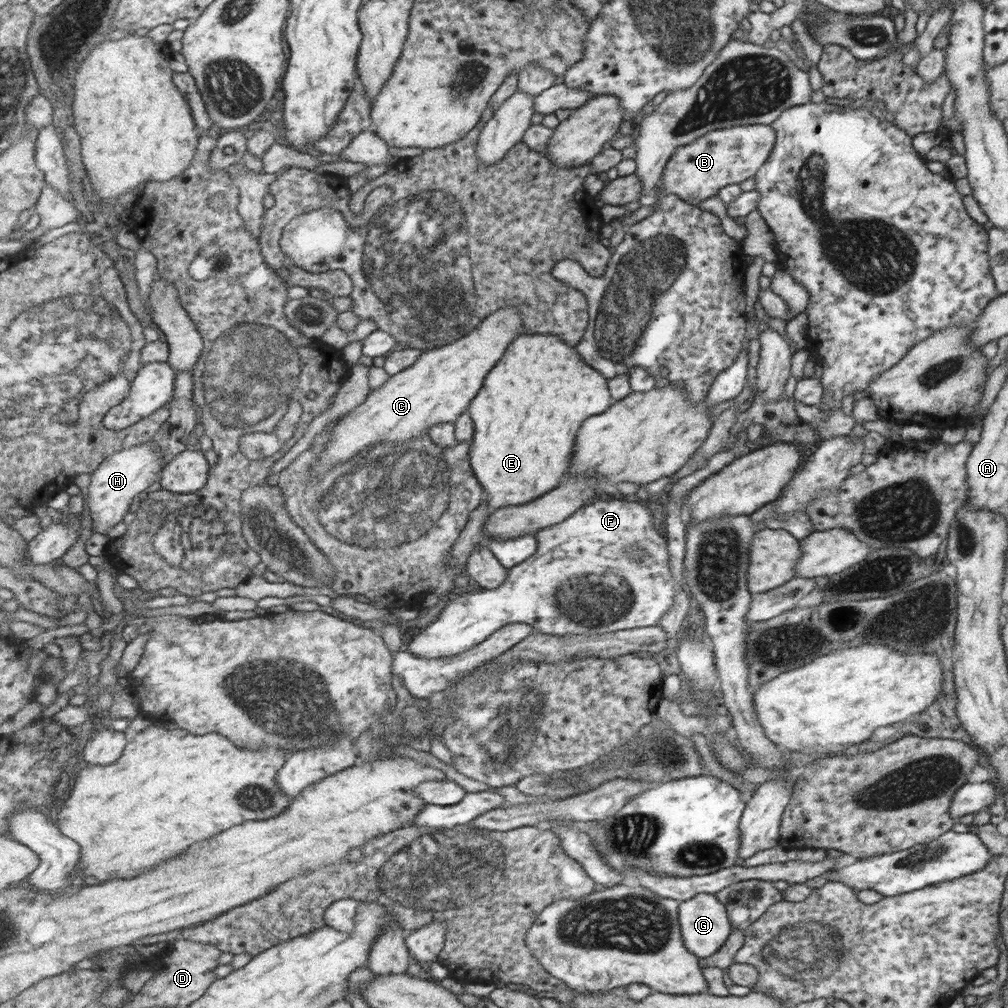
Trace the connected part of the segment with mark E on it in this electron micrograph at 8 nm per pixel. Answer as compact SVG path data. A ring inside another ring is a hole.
M544 334L519 335L508 350L509 352L505 354L505 360L501 360L501 364L496 364L495 368L489 372L488 378L485 379L484 387L480 390L480 394L476 399L472 401L467 411L471 414L471 419L476 427L473 441L470 444L472 468L481 486L484 487L485 498L487 498L488 504L491 506L491 511L530 503L531 500L537 500L539 496L547 494L547 490L559 486L563 476L568 476L567 472L573 468L572 458L576 454L577 440L580 439L577 432L581 432L581 427L584 426L585 422L593 416L603 414L612 405L605 376L596 368L587 364L576 347L568 345L560 336Z

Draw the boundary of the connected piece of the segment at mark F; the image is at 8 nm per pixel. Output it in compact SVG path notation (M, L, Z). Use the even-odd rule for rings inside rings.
M610 499L607 501L595 501L589 503L577 512L574 512L563 522L548 526L547 528L537 531L537 541L539 541L539 550L533 553L525 562L517 566L511 566L508 569L508 575L505 582L494 589L475 588L475 591L461 592L461 594L445 598L446 605L442 609L437 619L430 623L421 633L415 636L409 643L407 650L413 652L415 656L427 657L430 659L452 658L455 655L461 655L465 651L484 643L491 638L493 634L509 624L521 623L530 624L537 631L545 634L567 635L567 634L605 634L606 632L615 632L616 630L627 630L629 628L641 628L656 625L655 622L667 612L671 606L673 598L673 580L667 568L667 552L665 552L665 540L651 528L651 510L639 501L629 502L619 499ZM629 549L641 549L643 551L640 557L629 556Z

